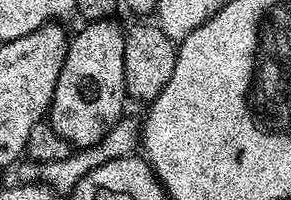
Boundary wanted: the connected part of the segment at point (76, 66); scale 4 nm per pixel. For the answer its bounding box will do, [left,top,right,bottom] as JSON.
[48,20,128,148]

